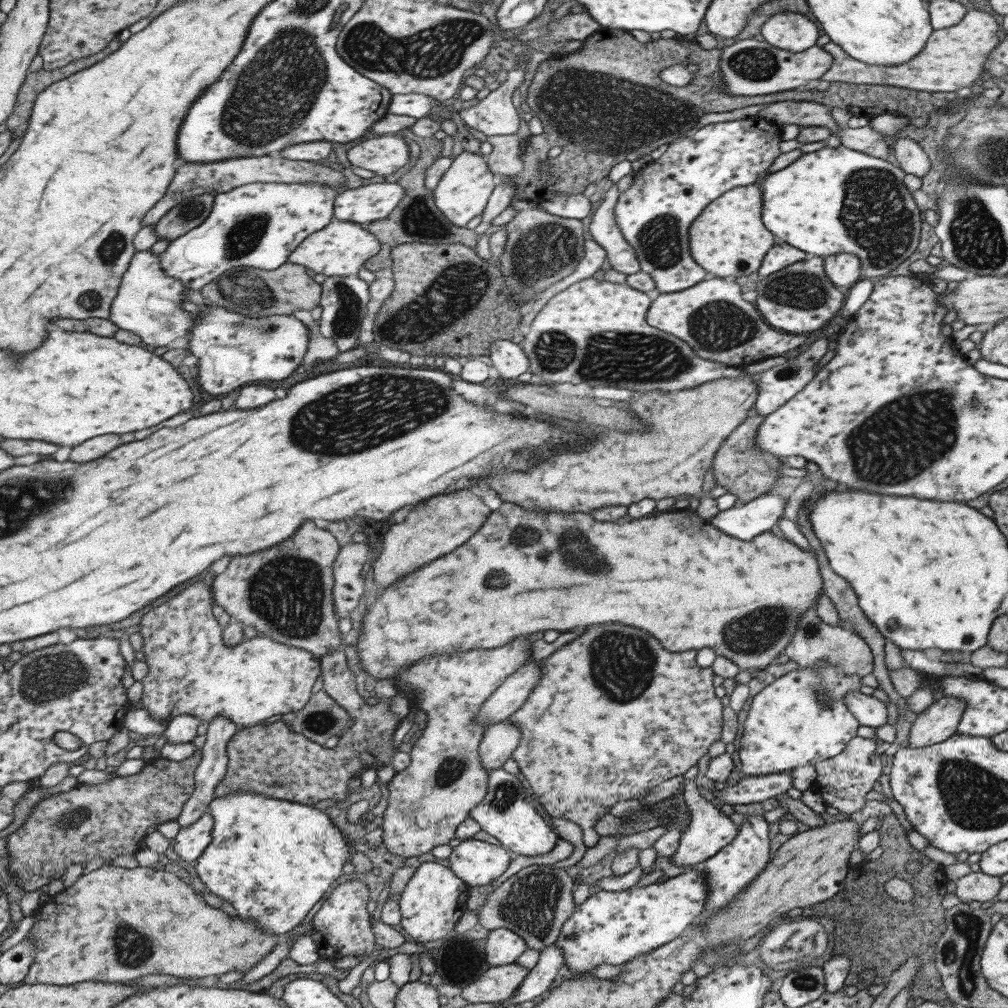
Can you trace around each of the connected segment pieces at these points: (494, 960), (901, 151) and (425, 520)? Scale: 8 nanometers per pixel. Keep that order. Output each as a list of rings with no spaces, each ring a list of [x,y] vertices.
[[[491,930],[484,940],[484,958],[490,967],[512,964],[526,949],[524,941],[511,930]]]
[[[902,137],[891,144],[891,147],[893,148],[893,158],[904,174],[913,174],[917,178],[927,174],[929,160],[916,141]]]
[[[467,490],[431,498],[431,502],[415,506],[403,522],[391,525],[382,536],[381,554],[371,561],[373,582],[379,588],[387,588],[420,566],[443,557],[465,542],[490,512],[479,498],[471,496]]]

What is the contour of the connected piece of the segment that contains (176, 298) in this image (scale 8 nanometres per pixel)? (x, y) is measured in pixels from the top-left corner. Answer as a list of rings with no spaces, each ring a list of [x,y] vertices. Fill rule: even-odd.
[[[149,249],[135,251],[127,268],[121,275],[117,294],[109,307],[108,319],[117,328],[132,332],[135,336],[138,336],[143,346],[167,346],[175,338],[181,338],[181,336],[187,335],[192,327],[192,315],[187,308],[188,301],[183,296],[183,292],[189,289],[184,287],[182,282],[167,276],[163,272],[163,269],[160,267],[160,256],[157,253],[152,253]]]

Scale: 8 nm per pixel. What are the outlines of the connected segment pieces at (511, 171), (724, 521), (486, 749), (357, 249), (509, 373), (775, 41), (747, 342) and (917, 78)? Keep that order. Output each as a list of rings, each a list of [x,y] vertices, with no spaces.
[[[517,89],[512,92],[513,106],[519,117],[519,128],[512,135],[488,136],[484,138],[492,144],[491,152],[486,157],[488,169],[497,177],[501,175],[513,176],[522,171],[522,161],[519,159],[519,146],[524,136],[529,136],[527,123],[523,121],[522,113],[519,111],[523,98]]]
[[[773,492],[765,493],[749,502],[737,502],[726,510],[718,511],[709,521],[723,534],[748,541],[776,524],[782,516],[786,500]]]
[[[509,719],[489,725],[478,744],[479,760],[487,772],[501,767],[518,745],[520,728]]]
[[[333,219],[321,230],[306,236],[291,251],[287,261],[309,268],[314,274],[323,274],[326,277],[357,276],[359,268],[368,258],[375,256],[379,249],[380,242],[376,236],[365,229],[365,226]]]
[[[507,340],[492,342],[488,351],[493,377],[516,378],[528,370],[528,358],[519,344]]]
[[[786,11],[768,16],[760,33],[767,44],[787,52],[801,52],[815,45],[819,36],[819,30],[807,16]]]
[[[709,276],[685,290],[659,293],[650,302],[645,320],[649,326],[680,338],[699,358],[734,367],[771,356],[783,356],[789,350],[801,346],[810,334],[818,337],[821,333],[829,335],[842,327],[840,324],[830,323],[805,335],[779,331],[770,327],[754,307],[754,303],[743,300],[741,293],[734,280]]]
[[[967,9],[963,18],[953,26],[932,30],[922,49],[911,60],[897,66],[865,64],[851,58],[834,42],[822,46],[832,56],[829,70],[821,80],[828,83],[843,82],[858,85],[887,85],[921,90],[921,92],[955,92],[962,86],[977,90],[979,75],[989,53],[999,44],[1001,27],[991,14],[976,9]]]

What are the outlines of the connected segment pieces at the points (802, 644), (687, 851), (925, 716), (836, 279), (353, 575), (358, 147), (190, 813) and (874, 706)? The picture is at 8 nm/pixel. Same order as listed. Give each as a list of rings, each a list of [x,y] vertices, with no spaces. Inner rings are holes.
[[[813,607],[798,618],[795,632],[787,646],[784,646],[782,653],[787,656],[788,660],[796,662],[799,668],[812,668],[822,658],[826,658],[829,665],[840,668],[846,676],[865,676],[872,672],[874,665],[870,648],[861,637],[839,626],[825,624],[816,615]]]
[[[684,779],[682,795],[686,808],[690,811],[690,820],[680,834],[677,848],[670,854],[669,864],[674,866],[690,866],[711,858],[723,846],[729,844],[738,831],[738,826],[729,821],[728,815],[715,809],[711,803],[705,801],[689,779]]]
[[[941,697],[918,713],[907,734],[908,748],[923,748],[956,732],[964,709],[964,702],[957,697]]]
[[[840,252],[823,258],[823,270],[826,277],[839,290],[846,293],[851,284],[857,282],[861,274],[860,260],[854,254]]]
[[[347,542],[341,546],[332,564],[332,577],[334,585],[332,588],[332,601],[334,613],[338,620],[349,618],[349,613],[357,606],[359,596],[363,594],[363,572],[366,570],[369,559],[367,558],[368,546],[366,542]]]
[[[381,135],[355,144],[346,151],[346,159],[374,176],[389,176],[409,162],[409,148],[401,138]]]
[[[221,715],[212,718],[212,721],[207,723],[206,739],[200,750],[198,765],[194,770],[194,789],[190,797],[183,803],[181,812],[176,818],[179,827],[193,824],[203,813],[207,812],[209,803],[213,799],[214,788],[226,773],[226,744],[238,729],[234,722]]]
[[[847,692],[843,702],[861,726],[876,728],[881,724],[885,724],[887,720],[885,703],[879,702],[871,696],[865,696],[861,692]]]

